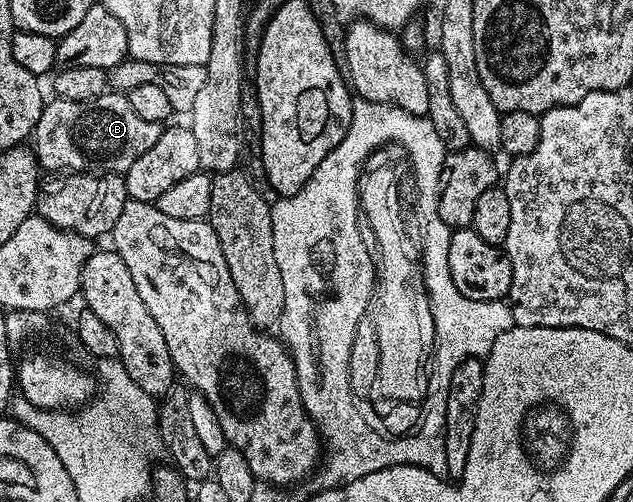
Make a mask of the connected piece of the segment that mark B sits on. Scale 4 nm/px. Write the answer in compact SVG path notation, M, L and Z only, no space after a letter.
M106 93L89 103L83 101L67 101L66 99L50 98L41 111L39 121L31 136L31 150L37 156L37 166L45 173L85 173L90 170L89 163L94 163L101 173L124 173L159 141L162 124L146 121L138 117L135 109L131 109L128 98L121 93Z

